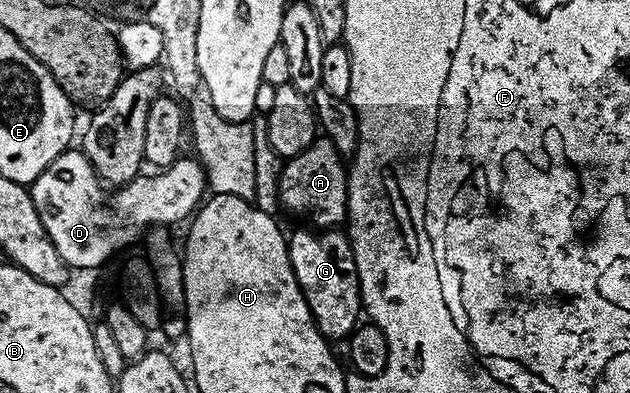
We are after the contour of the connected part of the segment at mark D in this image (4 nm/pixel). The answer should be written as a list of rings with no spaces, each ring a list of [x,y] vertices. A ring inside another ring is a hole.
[[[70,147],[60,153],[28,186],[35,211],[39,211],[45,234],[55,243],[59,259],[73,271],[96,271],[116,254],[113,253],[116,249],[131,244],[133,237],[140,238],[147,227],[173,227],[176,221],[192,218],[206,196],[207,182],[201,162],[196,156],[188,156],[174,161],[168,169],[154,172],[154,177],[141,175],[136,181],[118,188],[114,192],[117,194],[113,197],[112,209],[105,202],[106,186],[84,152]],[[128,225],[130,234],[124,233]]]

